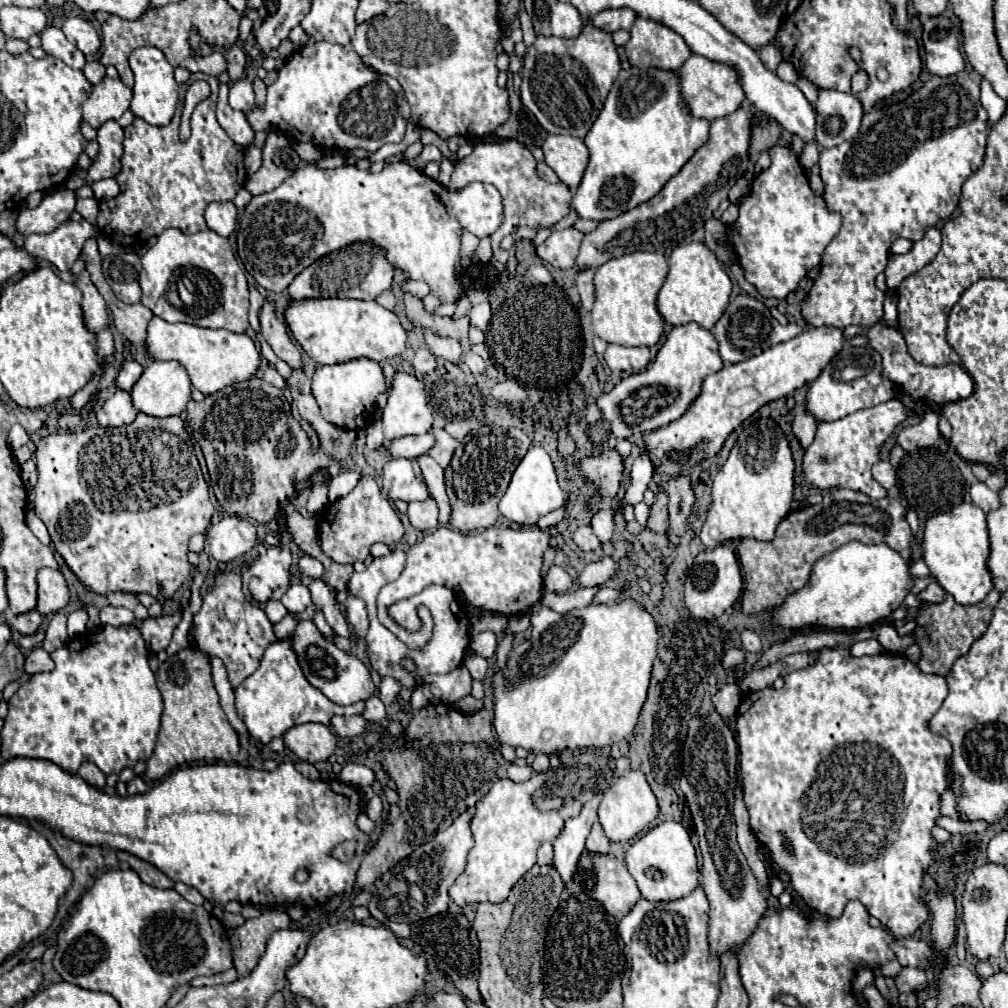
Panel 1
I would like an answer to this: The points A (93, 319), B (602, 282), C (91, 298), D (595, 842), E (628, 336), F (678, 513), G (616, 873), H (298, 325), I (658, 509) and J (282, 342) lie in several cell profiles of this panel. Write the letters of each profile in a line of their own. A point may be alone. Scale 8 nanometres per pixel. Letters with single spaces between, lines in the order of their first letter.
A C
B E
D
F
G
H
I
J

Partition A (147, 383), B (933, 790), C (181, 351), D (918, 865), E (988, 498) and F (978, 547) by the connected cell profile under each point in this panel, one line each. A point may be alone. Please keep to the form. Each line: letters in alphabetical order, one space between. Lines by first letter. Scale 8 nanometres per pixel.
A
B D
C
E
F

